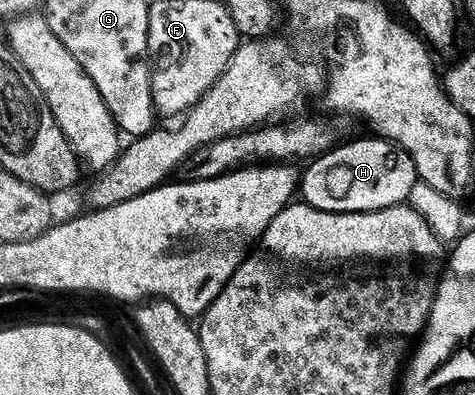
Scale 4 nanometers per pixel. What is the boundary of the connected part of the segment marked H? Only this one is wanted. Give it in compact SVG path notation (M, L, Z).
M375 135L367 136L361 141L345 140L336 148L321 153L320 156L311 158L307 162L308 170L302 173L298 181L299 192L301 194L304 192L302 200L305 205L313 205L331 213L365 213L371 209L381 209L407 202L410 187L414 187L414 183L418 180L410 155L390 141Z

